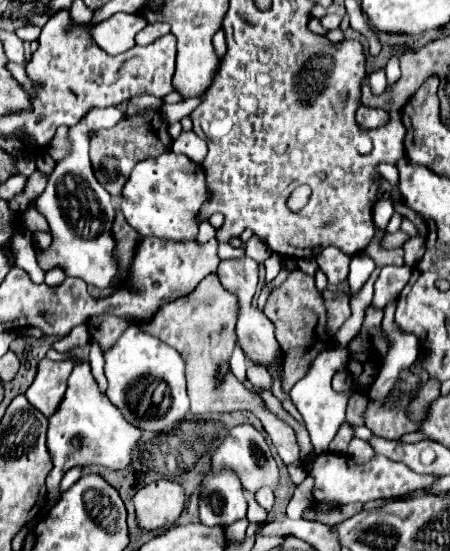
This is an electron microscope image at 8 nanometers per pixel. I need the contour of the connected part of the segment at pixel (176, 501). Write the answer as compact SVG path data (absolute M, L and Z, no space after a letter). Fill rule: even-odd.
M158 480L136 492L134 506L144 530L174 526L184 508L184 490L176 482Z

